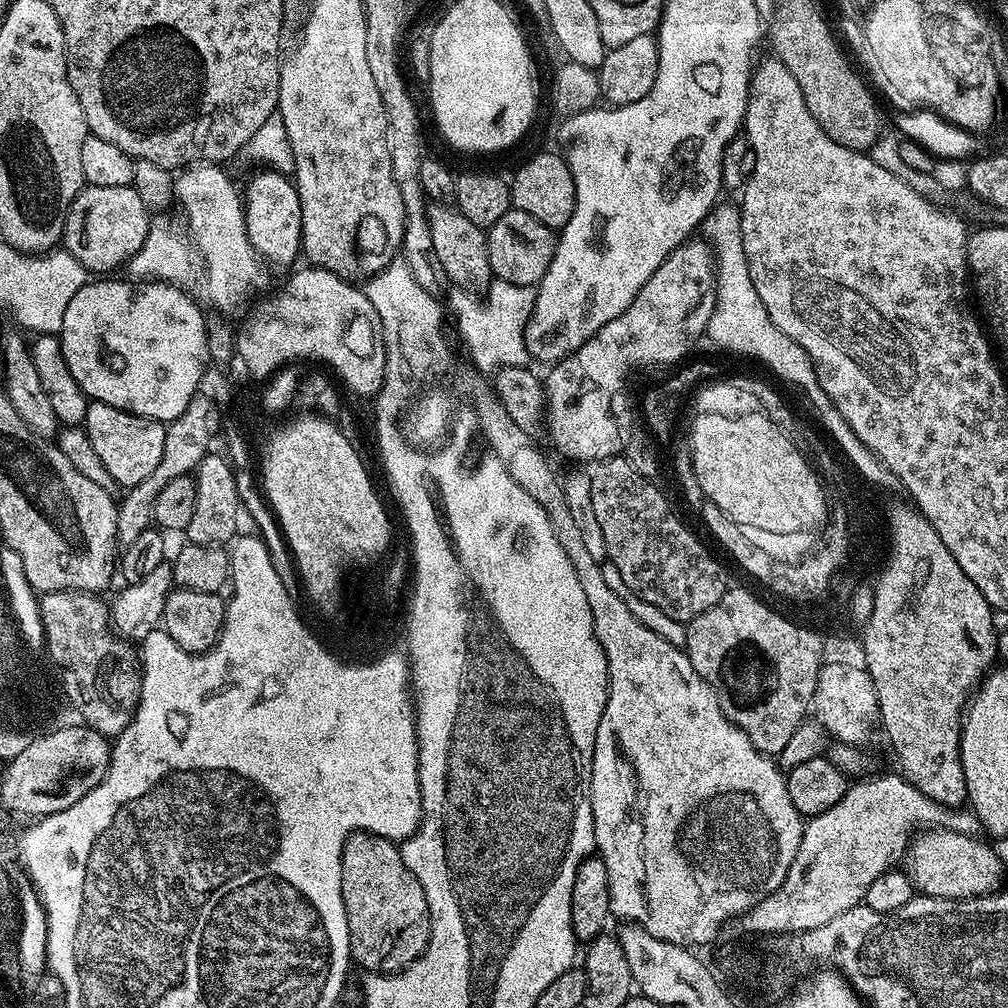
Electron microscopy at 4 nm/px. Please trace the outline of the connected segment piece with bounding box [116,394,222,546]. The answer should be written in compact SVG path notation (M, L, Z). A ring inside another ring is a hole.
M197 394L190 402L190 406L186 406L186 410L182 410L182 414L178 414L178 418L167 421L166 424L166 446L162 446L162 462L158 462L158 466L154 466L154 471L150 473L150 478L142 478L142 482L138 482L132 488L127 489L123 493L124 497L119 497L116 506L116 543L123 546L134 542L138 539L138 534L142 534L146 529L153 527L152 511L154 510L154 498L158 498L159 492L163 490L169 482L174 478L182 478L189 474L195 473L197 465L209 455L212 439L218 436L218 429L222 424L222 417L216 413L217 405L213 403L207 395Z

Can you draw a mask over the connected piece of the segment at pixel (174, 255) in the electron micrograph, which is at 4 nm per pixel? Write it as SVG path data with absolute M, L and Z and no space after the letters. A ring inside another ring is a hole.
M207 162L185 167L174 180L174 200L177 205L180 203L184 220L171 220L166 216L168 214L153 215L142 250L131 256L126 265L127 275L131 279L137 282L163 280L165 284L173 284L188 293L197 304L205 309L210 308L208 310L216 314L228 314L232 308L248 303L250 296L266 284L262 257L248 237L241 193L238 188L236 192L231 178L222 169L220 164Z

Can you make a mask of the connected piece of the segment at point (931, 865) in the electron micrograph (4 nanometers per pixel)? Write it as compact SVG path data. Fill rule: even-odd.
M945 828L924 830L917 836L920 837L907 845L902 860L903 871L912 879L917 893L943 900L971 900L974 896L990 896L1001 891L1004 864L999 854L980 838Z

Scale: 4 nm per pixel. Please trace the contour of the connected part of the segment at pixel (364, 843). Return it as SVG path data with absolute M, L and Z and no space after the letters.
M354 832L348 837L348 841L346 841L342 850L342 902L346 910L348 937L350 938L350 950L352 951L351 959L355 963L357 960L365 968L363 970L365 973L387 974L389 972L400 972L403 968L409 968L426 950L430 938L430 906L426 906L426 894L422 882L418 882L418 878L414 878L414 874L408 869L406 862L402 862L402 854L397 841L375 836L372 832Z

